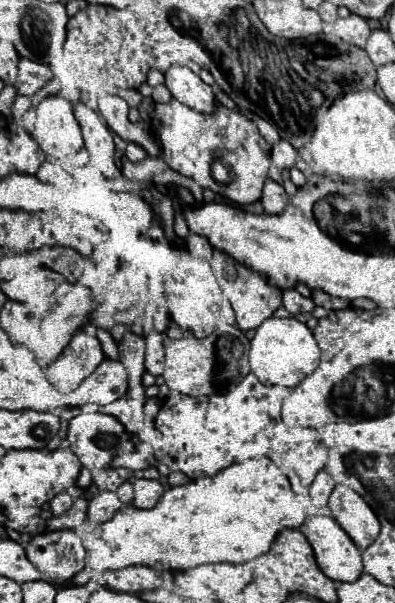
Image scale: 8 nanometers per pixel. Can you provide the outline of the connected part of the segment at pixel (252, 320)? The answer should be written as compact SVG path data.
M214 250L214 258L212 258L212 270L214 270L214 276L218 278L218 284L226 296L226 300L232 304L234 308L234 314L236 314L236 326L242 330L242 332L248 332L248 330L256 330L266 318L270 318L274 314L274 310L278 310L282 306L282 290L278 286L272 286L266 282L266 278L236 262L234 258L230 258L228 254L220 252L220 250Z

